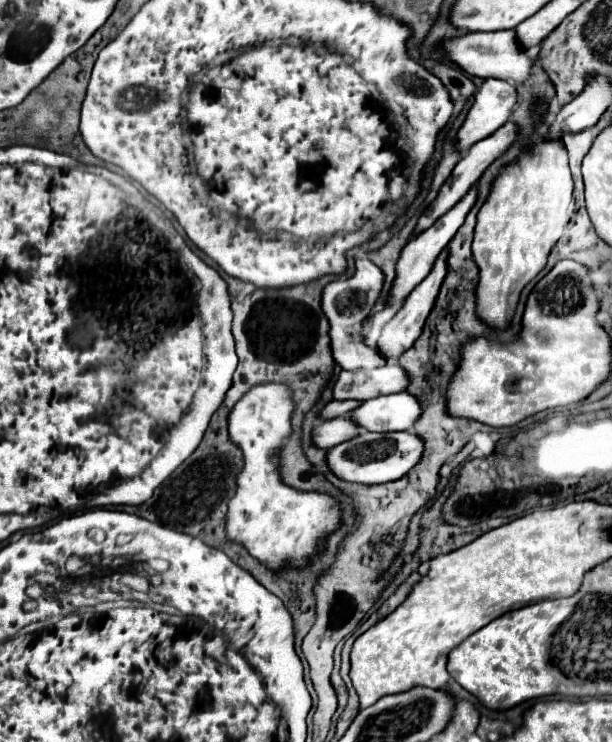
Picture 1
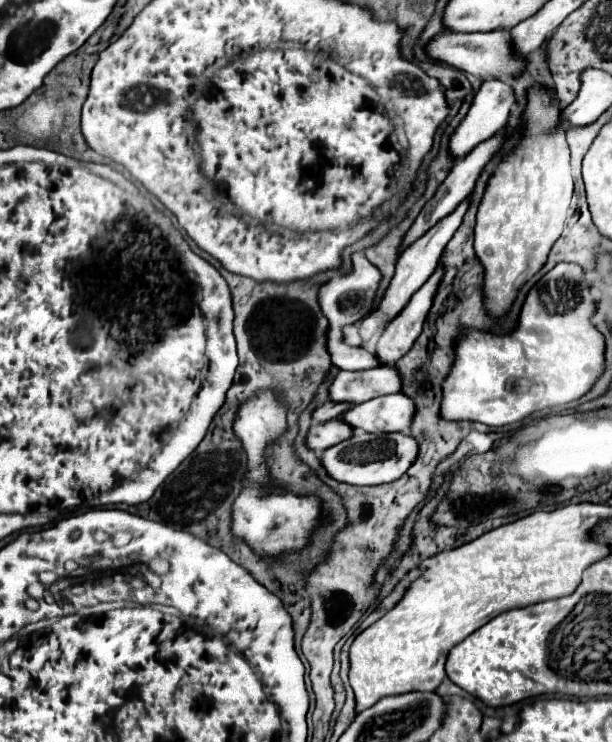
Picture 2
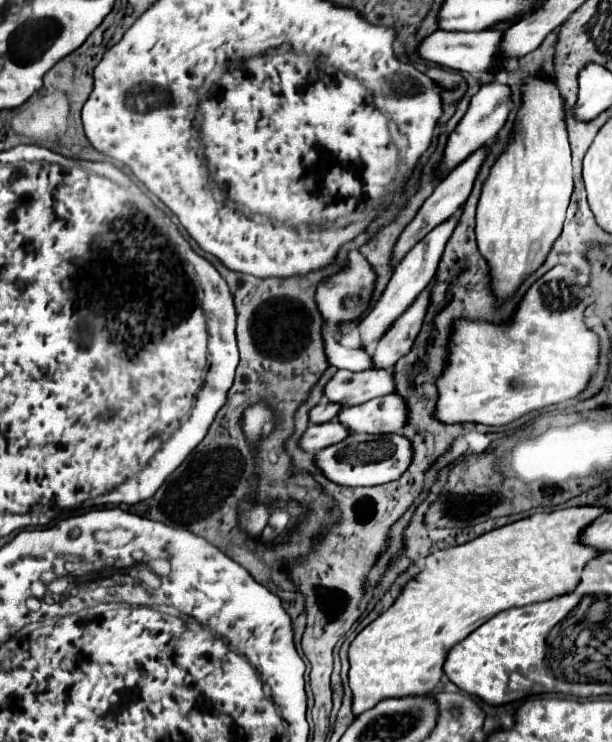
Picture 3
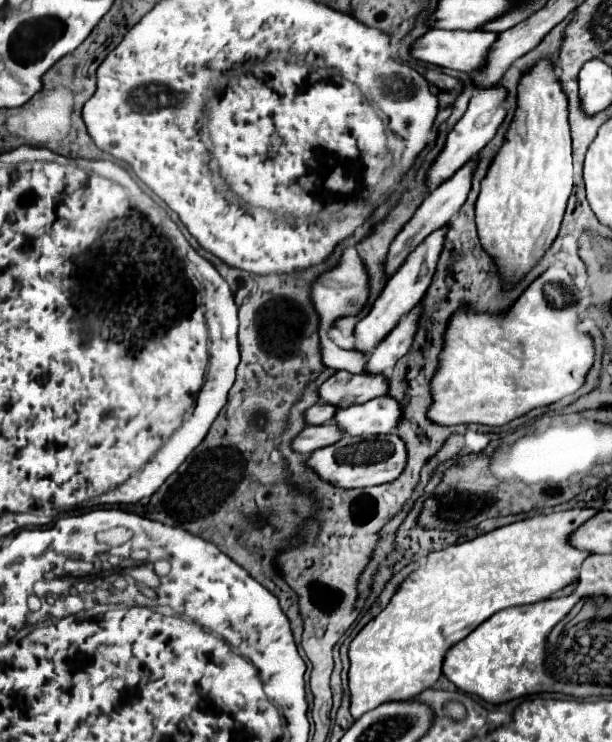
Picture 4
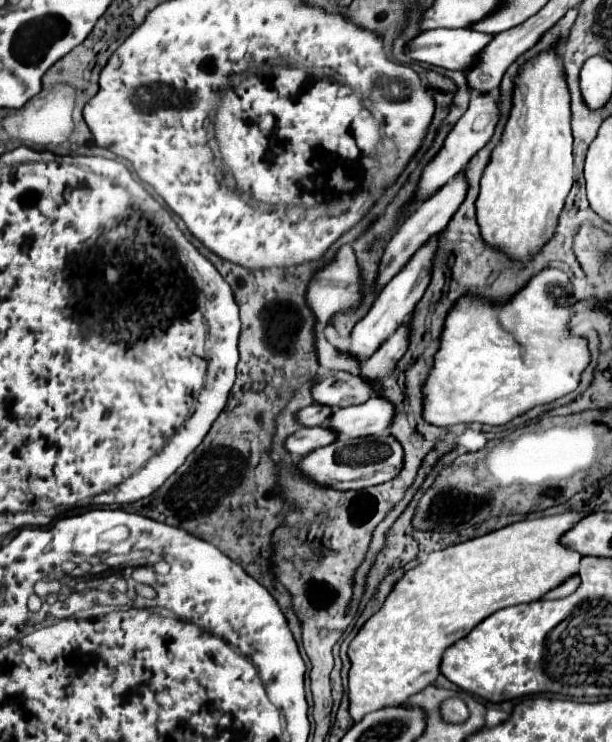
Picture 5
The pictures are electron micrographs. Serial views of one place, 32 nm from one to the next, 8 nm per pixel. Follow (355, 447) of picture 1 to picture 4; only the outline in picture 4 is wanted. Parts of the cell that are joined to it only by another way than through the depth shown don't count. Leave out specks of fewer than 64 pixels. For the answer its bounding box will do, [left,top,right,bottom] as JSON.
[308,434,408,488]

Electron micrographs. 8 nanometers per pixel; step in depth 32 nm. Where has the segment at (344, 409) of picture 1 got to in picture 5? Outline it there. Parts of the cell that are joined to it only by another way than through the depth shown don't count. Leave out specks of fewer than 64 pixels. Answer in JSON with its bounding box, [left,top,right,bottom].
[298,404,332,426]

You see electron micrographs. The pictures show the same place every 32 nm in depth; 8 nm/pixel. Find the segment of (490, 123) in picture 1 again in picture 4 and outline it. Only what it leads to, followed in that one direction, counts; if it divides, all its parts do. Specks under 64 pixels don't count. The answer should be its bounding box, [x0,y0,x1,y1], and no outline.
[428,84,508,188]

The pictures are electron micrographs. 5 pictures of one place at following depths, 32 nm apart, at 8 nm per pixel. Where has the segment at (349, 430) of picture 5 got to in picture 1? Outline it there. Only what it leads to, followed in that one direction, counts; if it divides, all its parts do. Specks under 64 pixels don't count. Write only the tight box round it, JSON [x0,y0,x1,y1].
[352,390,420,432]

